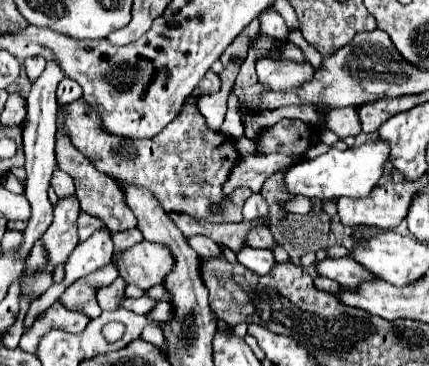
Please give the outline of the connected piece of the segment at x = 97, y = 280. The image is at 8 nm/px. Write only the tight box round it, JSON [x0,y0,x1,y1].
[60,265,118,319]

